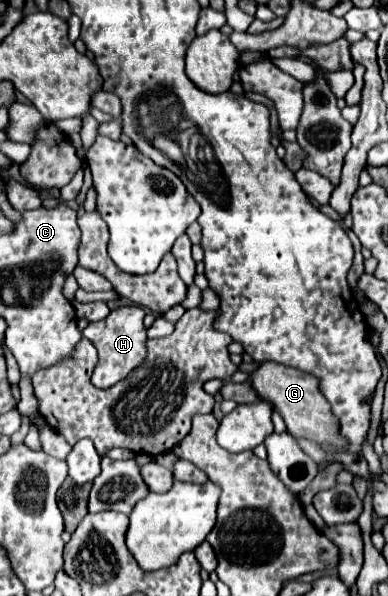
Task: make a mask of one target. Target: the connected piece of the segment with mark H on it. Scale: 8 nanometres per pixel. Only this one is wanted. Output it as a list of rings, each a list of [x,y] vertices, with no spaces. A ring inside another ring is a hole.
[[[119,307],[117,311],[111,311],[111,315],[103,321],[97,323],[89,323],[83,331],[83,337],[89,339],[99,355],[99,361],[93,369],[93,377],[91,383],[99,389],[107,389],[113,387],[115,383],[119,383],[121,379],[125,379],[135,367],[139,367],[139,363],[143,363],[143,359],[147,357],[147,333],[143,327],[143,317],[145,313],[139,307]]]

